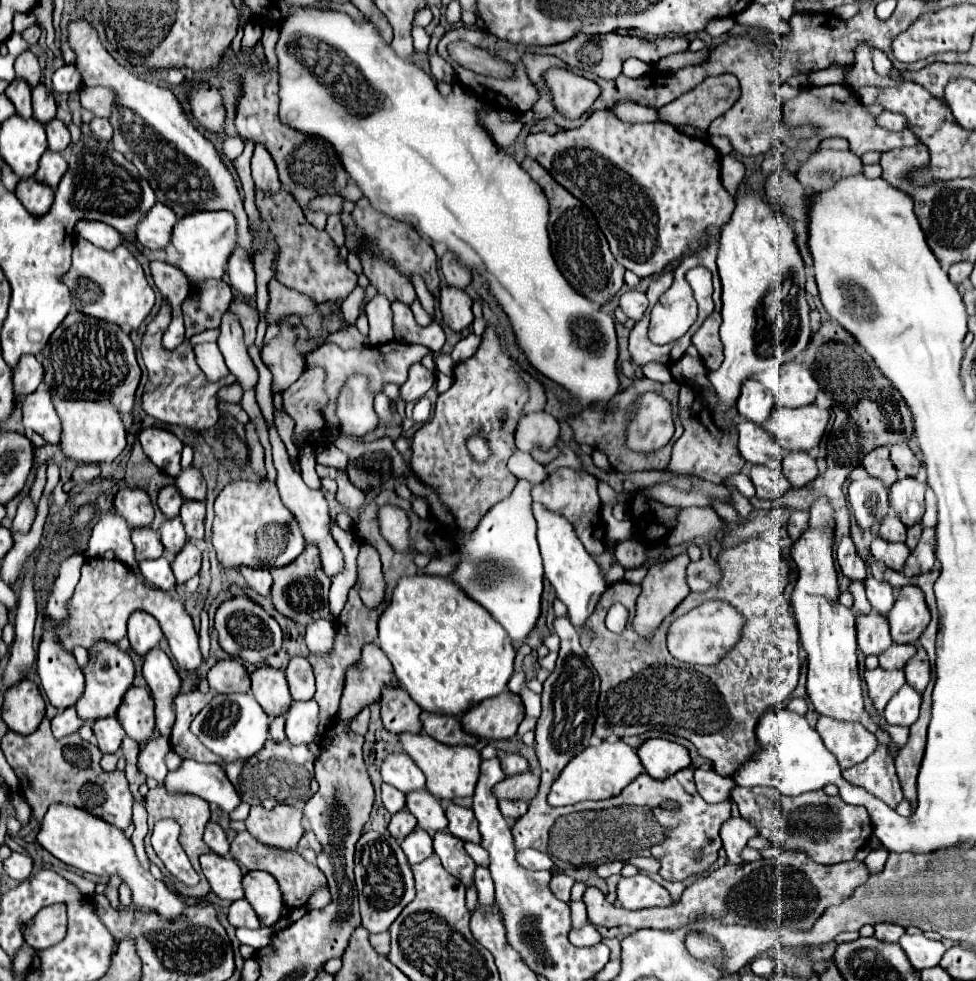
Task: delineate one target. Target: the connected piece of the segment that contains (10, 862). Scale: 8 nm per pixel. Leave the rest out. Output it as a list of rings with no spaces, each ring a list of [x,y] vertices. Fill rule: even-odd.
[[[13,852],[5,862],[3,862],[3,868],[5,872],[13,878],[13,880],[25,880],[31,876],[33,872],[33,860],[31,856],[25,856],[25,854],[17,854]]]

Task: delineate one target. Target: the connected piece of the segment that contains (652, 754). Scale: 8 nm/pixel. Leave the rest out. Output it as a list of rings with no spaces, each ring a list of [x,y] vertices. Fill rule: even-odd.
[[[645,740],[637,750],[645,772],[651,778],[667,778],[683,768],[689,768],[689,750],[669,740]]]

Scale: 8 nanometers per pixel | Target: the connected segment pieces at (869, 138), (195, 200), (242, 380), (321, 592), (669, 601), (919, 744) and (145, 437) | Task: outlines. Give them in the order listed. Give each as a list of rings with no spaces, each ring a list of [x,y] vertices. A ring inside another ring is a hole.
[[[841,84],[823,86],[823,88],[811,86],[811,88],[807,88],[807,92],[803,90],[803,96],[797,96],[795,100],[791,100],[791,110],[783,110],[783,114],[785,114],[787,124],[801,124],[801,122],[817,124],[819,134],[815,136],[815,140],[819,144],[833,136],[841,136],[841,138],[849,140],[851,150],[857,156],[863,156],[869,150],[887,152],[893,148],[907,148],[907,146],[919,144],[919,138],[911,130],[891,132],[891,130],[885,130],[883,126],[879,126],[877,118],[861,104],[861,100],[857,100],[857,96],[847,86],[841,86]]]
[[[85,20],[69,24],[69,44],[77,54],[75,66],[81,70],[83,84],[107,86],[117,92],[117,108],[109,118],[115,130],[113,146],[137,166],[139,174],[151,184],[157,200],[169,206],[179,218],[201,210],[233,212],[239,224],[237,244],[251,252],[247,214],[243,210],[235,180],[221,162],[215,146],[191,124],[175,94],[169,88],[161,88],[153,82],[133,76],[127,68],[117,64],[103,44],[99,44],[95,28]]]
[[[227,310],[221,318],[221,336],[217,340],[219,350],[225,358],[225,364],[229,368],[229,372],[233,372],[237,376],[237,382],[247,390],[247,388],[255,388],[257,384],[257,370],[247,354],[247,348],[243,344],[243,328],[239,324],[239,318]]]
[[[307,546],[305,552],[301,552],[301,556],[297,560],[293,560],[287,566],[281,568],[273,568],[271,570],[273,576],[273,586],[271,586],[271,602],[277,608],[277,612],[281,612],[283,616],[291,618],[297,624],[311,624],[317,618],[331,618],[329,616],[329,586],[331,586],[331,578],[323,572],[321,568],[321,556],[319,550],[315,546]]]
[[[681,554],[673,560],[665,560],[665,562],[655,562],[649,566],[649,572],[641,584],[643,592],[637,600],[637,616],[633,620],[633,626],[637,628],[637,632],[645,638],[649,638],[653,634],[653,630],[661,624],[661,620],[673,612],[673,608],[677,604],[681,604],[687,594],[691,592],[689,586],[687,586],[687,580],[685,580],[685,570],[687,570],[687,564],[689,564],[689,558],[687,554]]]
[[[927,686],[927,690],[923,692],[919,720],[911,726],[909,740],[895,758],[895,768],[897,768],[897,776],[901,782],[903,794],[911,802],[913,808],[915,808],[915,800],[917,800],[917,774],[919,774],[919,766],[923,760],[923,752],[925,752],[929,718],[931,718],[931,686]]]
[[[145,428],[139,434],[139,442],[143,446],[143,452],[149,456],[149,460],[161,468],[169,476],[177,476],[181,472],[181,448],[183,442],[165,428]]]

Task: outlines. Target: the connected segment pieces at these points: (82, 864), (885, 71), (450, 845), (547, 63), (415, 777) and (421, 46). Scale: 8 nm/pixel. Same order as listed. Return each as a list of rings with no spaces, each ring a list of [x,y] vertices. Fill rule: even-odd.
[[[59,802],[51,804],[43,818],[41,830],[37,834],[37,842],[61,862],[75,866],[83,872],[89,872],[95,876],[119,874],[121,880],[129,884],[133,902],[137,904],[137,908],[157,912],[163,920],[179,920],[187,908],[185,900],[177,892],[169,890],[163,882],[155,880],[151,872],[145,872],[141,868],[141,864],[135,858],[131,840],[119,828],[113,828],[105,820],[91,816],[81,808],[73,808],[69,804],[59,804]]]
[[[873,50],[873,68],[879,76],[889,76],[893,66],[891,66],[891,60],[881,50]]]
[[[443,830],[443,832],[435,832],[433,836],[433,848],[435,854],[441,858],[443,866],[461,882],[465,882],[465,886],[473,884],[473,870],[475,870],[475,862],[473,858],[467,856],[463,842],[459,838],[455,838],[451,832]]]
[[[525,54],[525,66],[529,70],[529,78],[539,86],[539,84],[545,84],[545,78],[543,78],[543,72],[547,72],[549,68],[553,66],[559,66],[561,60],[553,58],[553,56],[535,56],[535,54]]]
[[[403,752],[389,754],[381,764],[381,778],[383,782],[395,786],[401,792],[421,790],[425,788],[425,776],[417,768],[417,764]]]
[[[419,26],[413,28],[413,40],[415,40],[415,52],[419,52],[419,54],[427,54],[431,38],[429,38],[429,34],[427,34],[423,28],[419,28]]]

